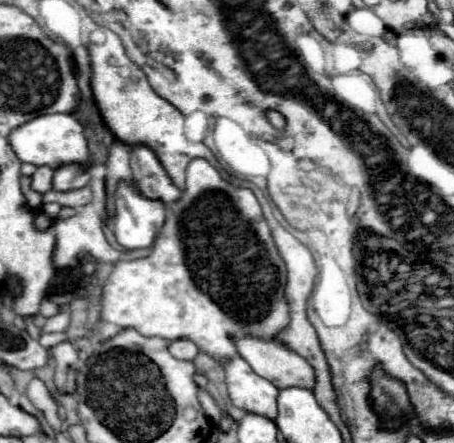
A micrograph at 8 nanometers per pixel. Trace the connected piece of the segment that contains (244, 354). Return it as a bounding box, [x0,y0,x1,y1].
[231,336,315,390]

